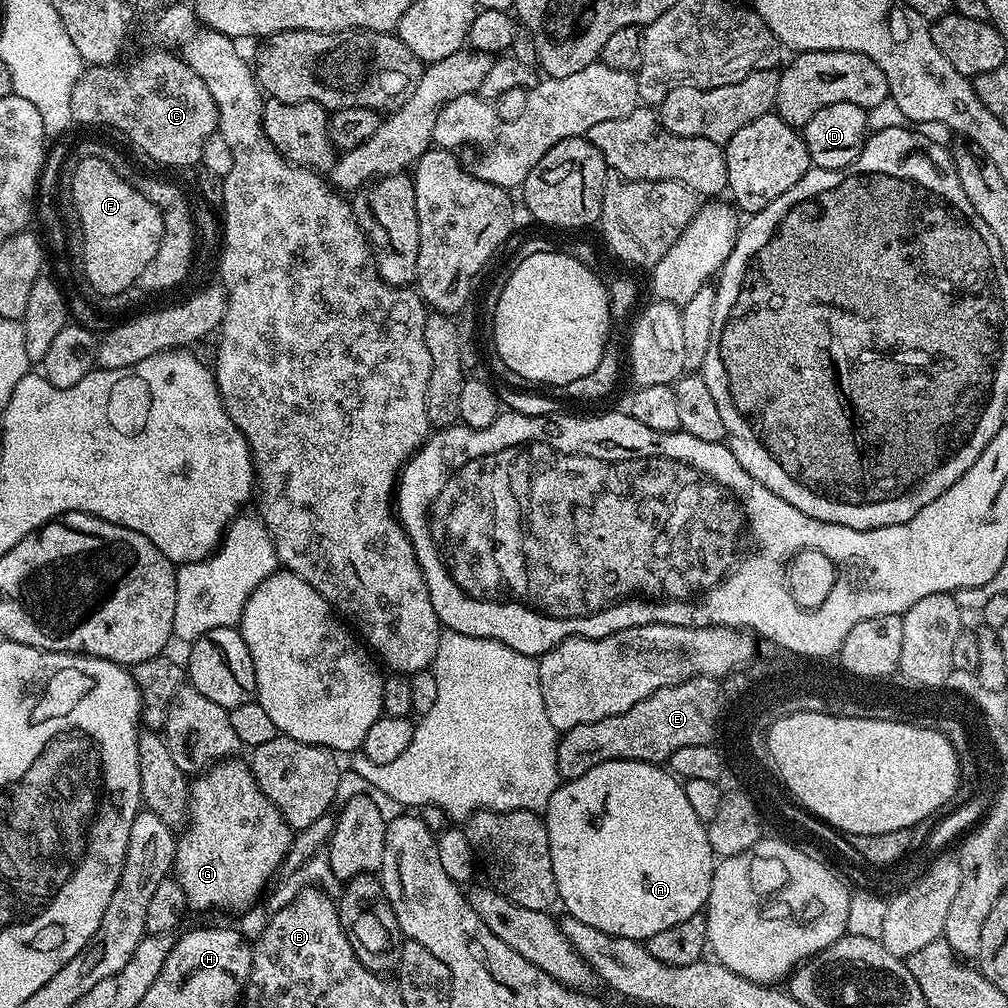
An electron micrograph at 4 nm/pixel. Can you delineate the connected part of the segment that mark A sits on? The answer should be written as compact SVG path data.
M604 760L598 766L586 770L586 774L573 780L563 781L554 790L542 819L548 831L550 862L554 870L554 882L558 886L559 903L562 908L564 904L563 911L569 916L578 918L578 922L594 926L594 930L602 930L602 934L647 942L651 936L667 930L669 926L678 926L678 922L686 922L686 918L697 915L707 905L712 885L712 871L716 869L717 861L708 841L705 821L700 820L698 814L694 814L684 793L683 783L673 776L667 767L637 760Z

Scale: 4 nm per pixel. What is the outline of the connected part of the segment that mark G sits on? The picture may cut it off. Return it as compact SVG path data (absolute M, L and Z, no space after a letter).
M240 758L219 761L191 781L186 827L176 841L174 879L182 886L189 909L208 912L211 908L225 908L228 912L240 912L255 902L280 864L282 868L293 839L293 829L262 794L251 767Z

